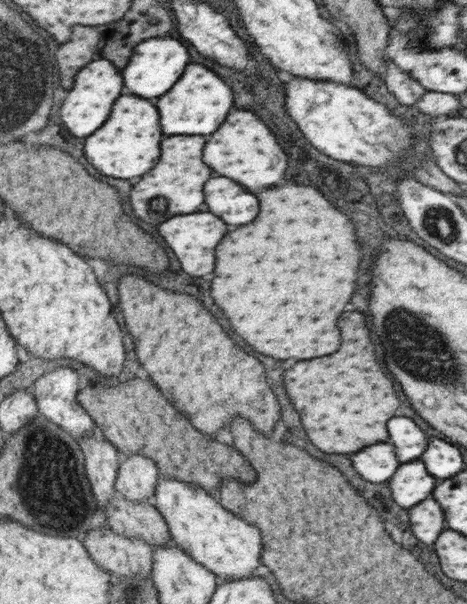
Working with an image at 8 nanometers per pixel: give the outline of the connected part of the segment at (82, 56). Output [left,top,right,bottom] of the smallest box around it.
[57,27,101,89]

